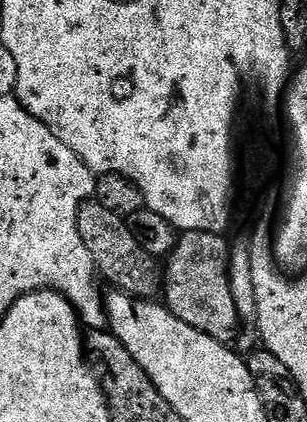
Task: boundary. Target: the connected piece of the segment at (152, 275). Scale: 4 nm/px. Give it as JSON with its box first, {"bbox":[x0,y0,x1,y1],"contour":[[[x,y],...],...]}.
{"bbox":[80,201,165,300],"contour":[[[89,201],[80,209],[80,231],[91,249],[98,270],[118,290],[134,295],[136,299],[154,300],[164,290],[165,271],[160,260],[149,251],[122,214],[103,201]]]}

